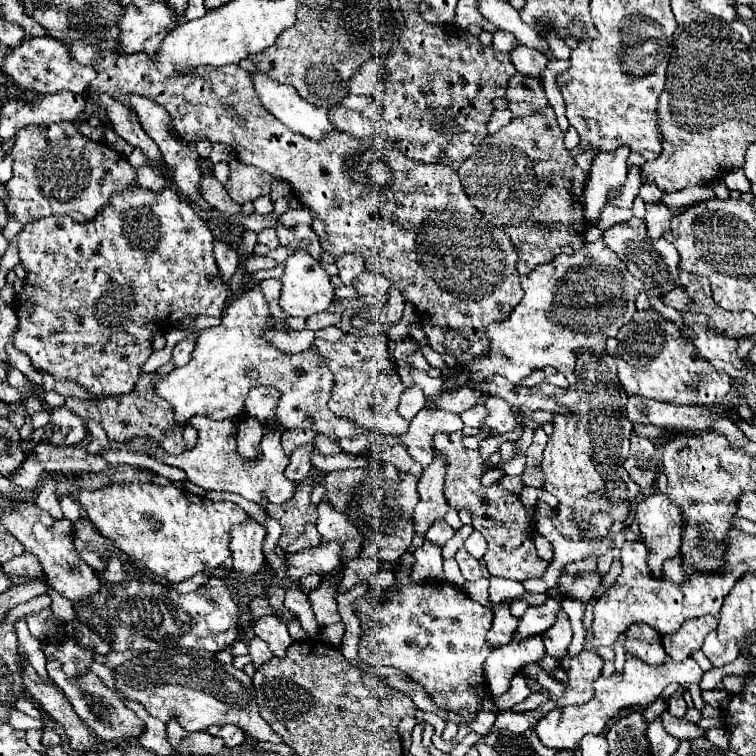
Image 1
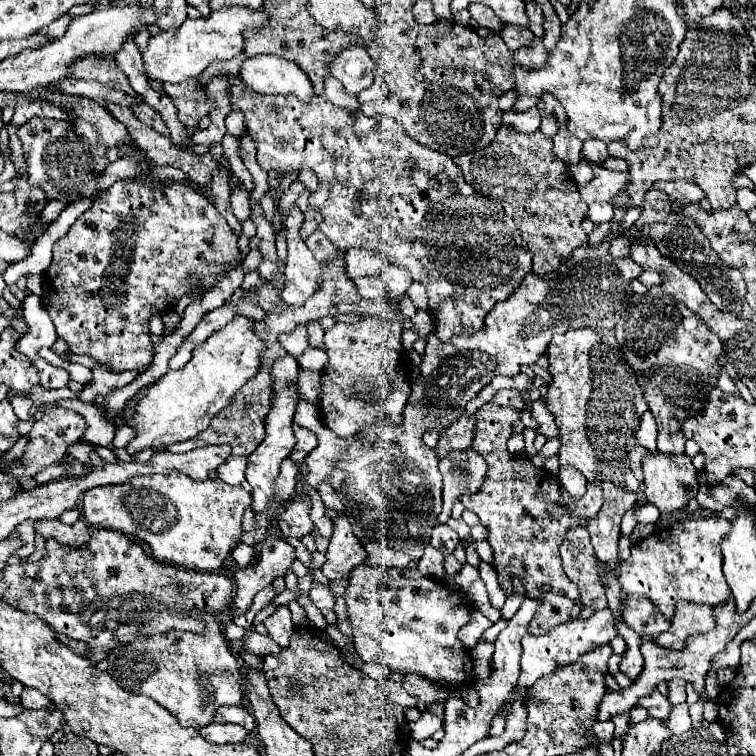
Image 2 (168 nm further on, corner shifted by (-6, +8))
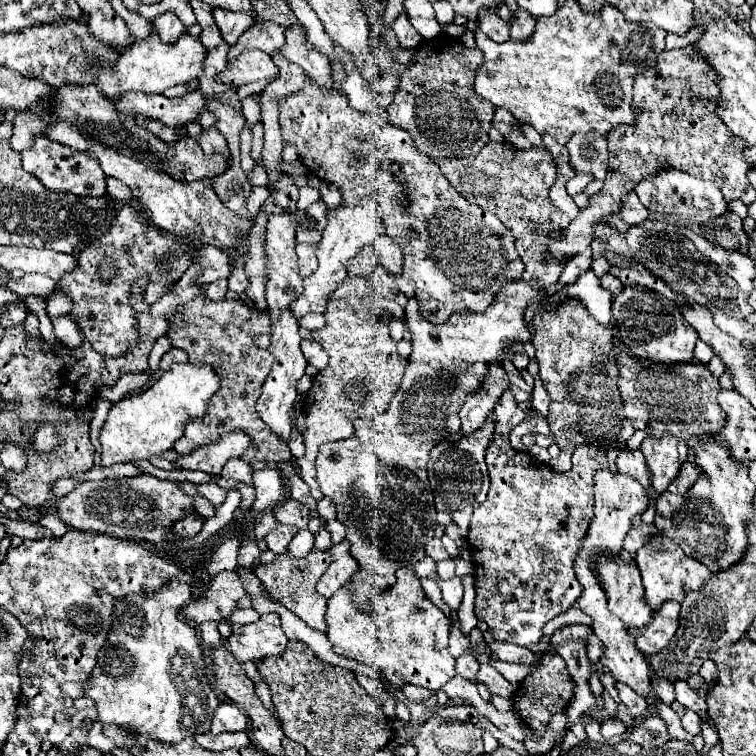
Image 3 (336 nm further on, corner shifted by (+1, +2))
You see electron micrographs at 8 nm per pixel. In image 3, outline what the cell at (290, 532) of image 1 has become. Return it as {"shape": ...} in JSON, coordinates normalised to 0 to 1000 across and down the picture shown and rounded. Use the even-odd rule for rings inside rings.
{"shape":[[[380,659],[364,672],[364,685],[372,693],[388,693],[396,701],[401,701],[401,698],[406,698],[406,690],[409,690],[409,675],[398,664]]]}

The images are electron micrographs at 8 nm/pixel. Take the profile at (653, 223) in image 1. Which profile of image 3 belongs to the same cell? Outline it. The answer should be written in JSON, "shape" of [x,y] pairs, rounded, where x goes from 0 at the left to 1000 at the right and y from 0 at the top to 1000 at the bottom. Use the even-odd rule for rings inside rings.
{"shape":[[[832,254],[824,259],[821,278],[816,280],[816,286],[806,286],[806,291],[800,294],[803,299],[811,299],[816,307],[829,307],[835,299],[843,299],[856,288],[858,288],[858,278],[848,270],[848,265],[843,265],[840,254]]]}

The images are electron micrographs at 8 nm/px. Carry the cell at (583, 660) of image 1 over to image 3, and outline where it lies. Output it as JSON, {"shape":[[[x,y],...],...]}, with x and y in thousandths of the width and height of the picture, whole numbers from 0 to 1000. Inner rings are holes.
{"shape":[[[726,862],[716,870],[716,878],[692,902],[687,902],[687,910],[679,918],[679,939],[689,947],[689,952],[694,952],[694,958],[710,974],[716,974],[724,963],[729,944],[745,942],[747,934],[758,926],[758,910],[761,910],[761,902],[753,894],[750,881],[742,873],[742,868]]]}

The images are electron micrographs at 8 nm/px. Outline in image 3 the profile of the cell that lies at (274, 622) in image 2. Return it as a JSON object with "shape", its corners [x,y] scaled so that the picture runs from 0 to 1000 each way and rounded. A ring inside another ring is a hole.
{"shape":[[[348,812],[340,823],[319,831],[316,839],[303,841],[303,860],[316,878],[343,876],[353,868],[377,862],[380,841],[372,833],[369,812]]]}

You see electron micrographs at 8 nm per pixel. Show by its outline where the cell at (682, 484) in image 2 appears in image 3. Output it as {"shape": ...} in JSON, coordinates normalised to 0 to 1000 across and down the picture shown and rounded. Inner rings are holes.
{"shape":[[[856,577],[848,587],[856,616],[864,624],[861,640],[866,651],[880,651],[885,638],[896,630],[898,616],[909,608],[909,585],[896,577]]]}

